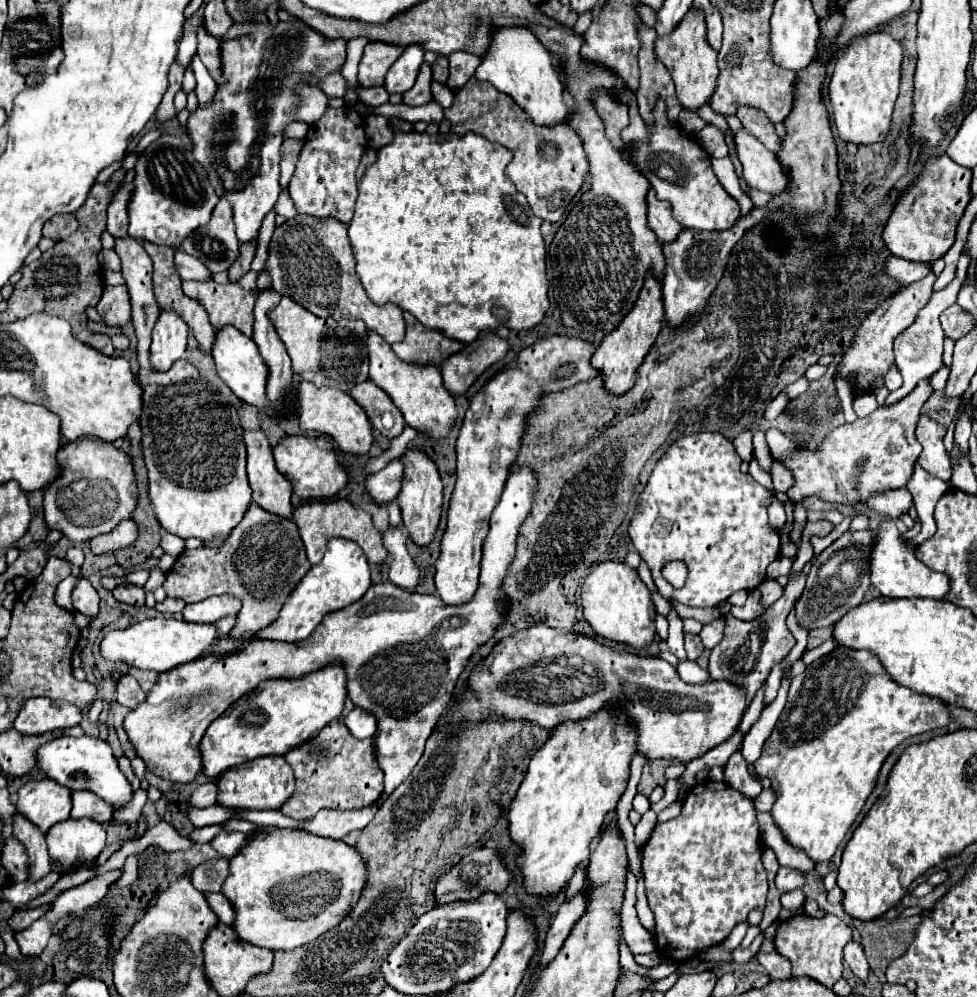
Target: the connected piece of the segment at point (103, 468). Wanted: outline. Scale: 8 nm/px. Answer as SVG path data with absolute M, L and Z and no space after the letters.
M85 436L65 444L57 458L61 476L45 490L43 500L45 522L51 530L63 532L71 542L85 542L131 518L137 506L137 480L129 454L111 442Z

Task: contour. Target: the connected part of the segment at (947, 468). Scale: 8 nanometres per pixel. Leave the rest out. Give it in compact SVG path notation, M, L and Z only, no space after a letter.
M927 416L919 418L917 440L923 446L923 452L917 462L929 474L947 482L953 474L953 466L951 466L951 458L947 454L947 448L943 444L943 436L945 436L945 428L941 424L937 424L935 420L931 420Z

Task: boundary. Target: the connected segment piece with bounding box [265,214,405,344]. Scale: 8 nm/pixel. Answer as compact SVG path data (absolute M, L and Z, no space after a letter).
M297 214L295 218L289 218L285 224L277 226L269 246L265 270L271 276L271 288L275 292L293 298L315 316L359 318L369 330L375 330L389 344L397 342L405 334L401 308L391 302L377 306L365 294L355 274L355 258L347 238L347 224L339 222L337 218Z

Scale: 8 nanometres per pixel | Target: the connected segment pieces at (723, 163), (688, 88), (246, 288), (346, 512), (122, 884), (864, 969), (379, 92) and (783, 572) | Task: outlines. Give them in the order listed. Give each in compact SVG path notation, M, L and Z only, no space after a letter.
M729 156L713 158L713 172L715 172L717 180L721 182L721 186L739 202L741 212L747 212L753 208L753 202L739 188L739 180L737 180L737 174L735 174L735 168L733 168L733 162Z
M693 8L673 28L671 34L657 36L657 40L655 40L655 54L671 72L671 78L677 88L677 98L689 110L697 110L701 104L707 104L707 98L711 96L711 90L715 90L715 78L719 74L717 50L711 48L705 34L707 34L707 26L705 26L703 12L699 8L697 10Z
M249 270L245 276L241 276L237 282L227 282L227 284L217 284L215 280L185 280L183 282L183 292L191 298L197 298L207 314L209 314L209 322L213 324L213 328L221 328L221 326L235 326L237 330L241 330L245 336L251 336L253 334L253 306L255 306L255 300L259 296L259 290L257 290L257 272Z
M347 500L303 504L303 506L295 508L293 522L299 526L299 534L301 534L301 540L305 544L307 558L309 558L311 564L319 564L321 562L323 552L325 552L325 544L333 536L339 536L339 538L347 538L347 540L357 542L363 548L363 552L365 552L365 556L367 556L367 560L371 564L381 564L385 560L385 556L387 556L387 550L383 546L383 536L381 536L379 530L375 530L375 526L371 522L371 516L367 512L355 508Z
M136 855L129 856L123 867L123 875L114 883L114 886L119 888L128 888L138 876L137 865L138 857Z
M851 940L851 942L847 942L847 946L845 946L843 952L845 952L843 958L845 958L845 962L851 966L853 974L855 974L857 978L865 980L867 974L869 974L869 964L867 964L867 960L865 960L865 954L863 954L861 944L855 942L855 940Z
M357 86L355 92L357 92L357 98L363 100L365 104L369 104L369 106L381 106L389 100L389 92L383 86L375 86L375 88Z
M779 554L779 558L775 562L771 562L771 566L767 568L767 576L771 578L779 578L779 576L787 576L791 566L793 566L793 560L795 558L789 558L789 556L783 556Z

